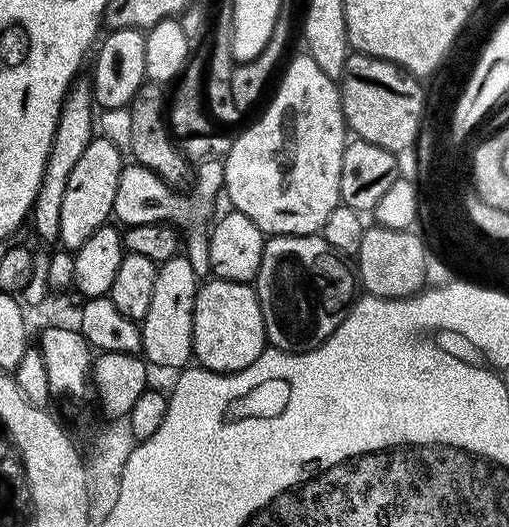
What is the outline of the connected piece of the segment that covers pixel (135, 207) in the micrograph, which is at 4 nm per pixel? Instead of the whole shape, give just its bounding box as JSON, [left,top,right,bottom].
[112,157,225,229]

